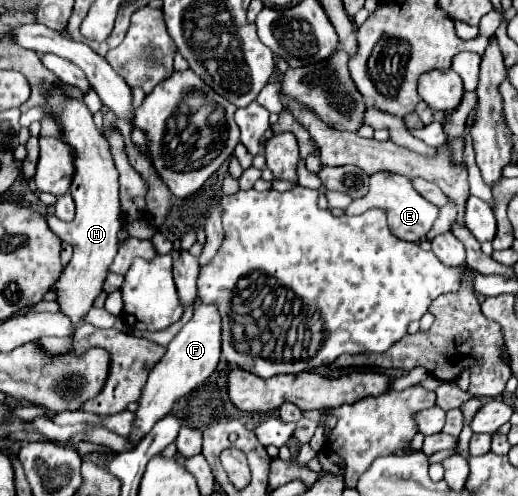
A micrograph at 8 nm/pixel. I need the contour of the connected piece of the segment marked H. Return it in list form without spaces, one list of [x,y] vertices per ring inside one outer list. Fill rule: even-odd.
[[[53,86],[47,94],[47,104],[31,108],[21,114],[19,124],[29,128],[31,122],[41,122],[45,116],[53,116],[59,120],[63,128],[63,142],[71,146],[75,156],[75,176],[71,182],[71,196],[77,204],[77,216],[73,222],[61,222],[55,216],[47,216],[49,228],[61,240],[73,246],[73,258],[69,266],[63,270],[59,280],[55,282],[59,292],[59,306],[63,314],[71,318],[77,326],[87,310],[93,306],[93,300],[99,296],[103,280],[109,272],[109,266],[117,254],[119,240],[117,234],[121,230],[121,212],[119,212],[119,184],[117,184],[117,168],[113,164],[107,138],[93,124],[93,114],[85,106],[83,98],[71,98],[61,86]],[[99,194],[99,198],[97,198]]]

